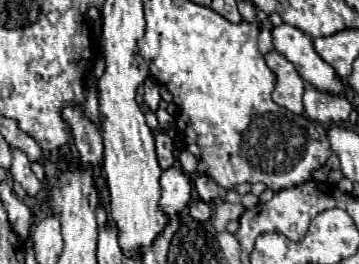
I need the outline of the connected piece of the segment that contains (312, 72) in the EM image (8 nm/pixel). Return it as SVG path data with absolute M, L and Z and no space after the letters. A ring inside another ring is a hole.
M287 23L273 27L271 35L273 35L275 51L285 55L285 59L289 59L295 65L295 69L299 71L303 81L311 83L313 87L317 87L321 91L343 93L343 83L337 79L333 67L327 65L315 53L313 39L309 35L305 35L303 31L299 31L297 27L291 27Z

